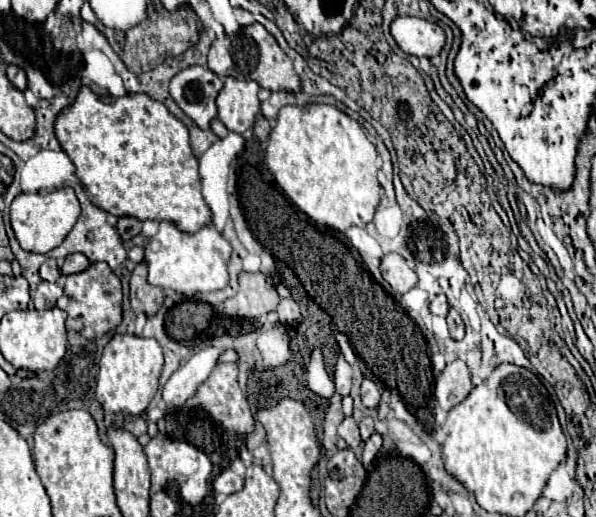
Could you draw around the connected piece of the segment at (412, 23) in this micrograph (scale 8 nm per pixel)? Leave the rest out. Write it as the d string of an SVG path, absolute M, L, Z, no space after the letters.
M401 16L401 20L393 20L391 34L405 54L413 54L417 58L439 56L445 46L443 28L423 18Z

